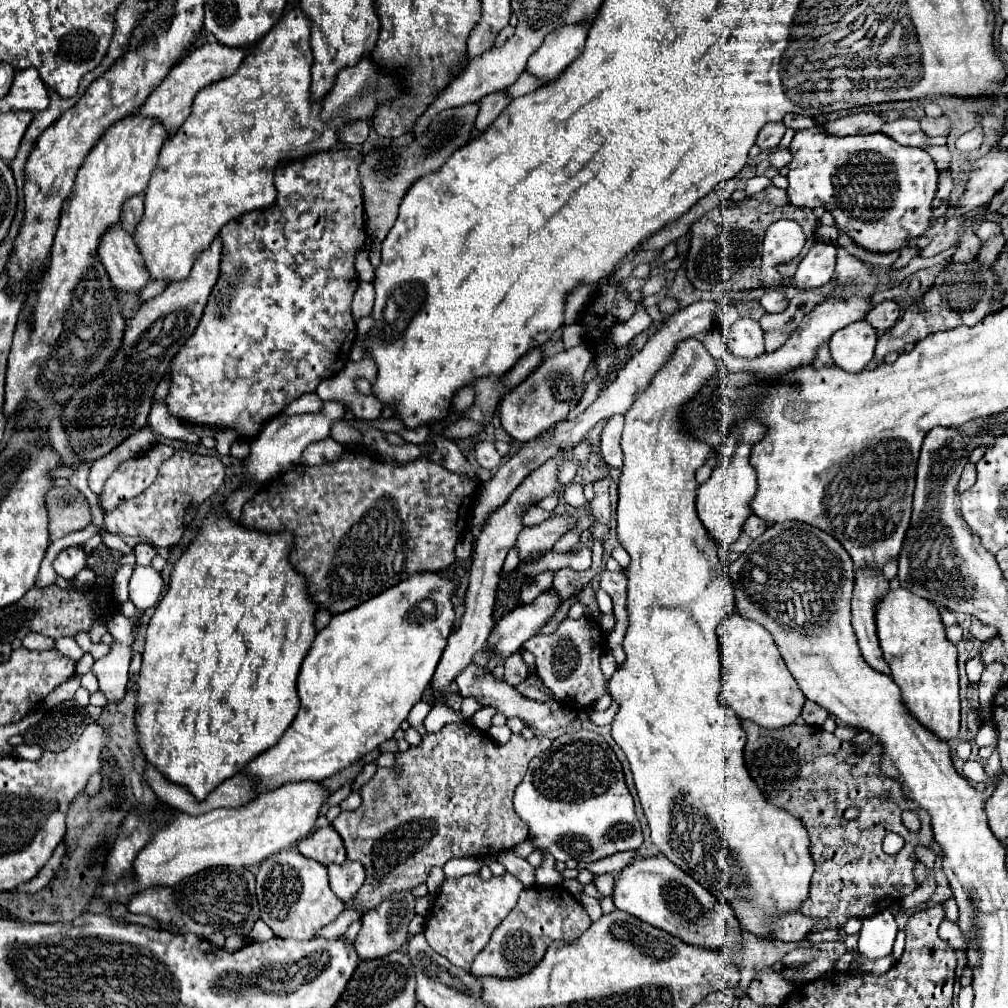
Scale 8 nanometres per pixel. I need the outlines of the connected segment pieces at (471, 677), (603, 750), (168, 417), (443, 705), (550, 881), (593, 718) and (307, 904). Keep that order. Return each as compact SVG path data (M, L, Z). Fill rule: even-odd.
M469 663L459 675L457 675L457 685L459 685L459 693L463 697L473 697L477 699L481 705L489 705L495 707L497 713L503 713L507 719L509 717L517 717L521 719L527 727L537 729L539 733L553 733L557 729L565 729L569 725L573 725L579 717L577 711L571 711L567 707L563 707L557 701L535 701L529 697L523 697L515 687L511 687L509 683L505 683L503 679L497 679L491 671L485 671L485 667L477 665L477 663Z
M587 729L567 731L559 735L547 751L543 751L529 763L527 775L515 789L513 807L519 819L529 825L529 841L533 843L533 847L549 851L557 861L575 859L589 865L619 851L635 851L643 843L641 825L635 817L633 797L625 785L621 763L617 761L607 741Z
M159 399L159 401L153 401L151 405L151 421L149 425L161 433L163 437L167 439L177 439L177 441L185 441L185 443L199 443L199 437L191 431L187 431L181 421L171 415L165 399Z
M441 701L441 703L431 707L431 711L429 711L429 715L425 717L423 723L427 733L437 733L447 723L463 723L463 721L465 721L463 715L453 711L447 701Z
M545 853L543 865L535 869L535 883L539 887L557 887L563 883L561 873L555 869L555 859L549 853Z
M613 701L613 705L611 705L607 711L601 711L601 713L593 713L593 711L591 711L589 721L591 721L591 723L595 723L595 725L599 725L599 727L609 725L609 723L613 721L613 717L615 717L615 711L617 711L617 703Z
M281 851L265 859L257 873L257 887L261 919L283 939L313 939L319 929L335 921L343 911L343 903L329 889L327 867L303 857L299 851Z

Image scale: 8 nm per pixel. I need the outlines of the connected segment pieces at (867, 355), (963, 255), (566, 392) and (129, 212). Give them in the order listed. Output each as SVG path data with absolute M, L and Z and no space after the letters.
M861 319L839 329L835 337L829 341L829 349L833 361L841 369L849 373L859 373L873 359L875 343L877 343L875 327Z
M969 225L963 227L961 237L959 237L959 249L953 255L953 261L957 261L957 263L973 261L979 255L981 245L983 245L983 241L973 233L973 229Z
M581 343L577 347L565 349L549 359L545 359L523 383L511 389L499 405L499 419L503 429L521 443L537 439L543 431L567 419L569 411L575 409L585 391L585 371L589 369L595 353L589 345Z
M135 195L135 199L127 199L127 203L123 205L121 227L125 227L129 235L135 235L135 229L141 219L143 219L143 195Z

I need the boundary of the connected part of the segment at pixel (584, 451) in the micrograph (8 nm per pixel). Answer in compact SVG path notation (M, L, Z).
M583 439L579 445L575 445L575 447L569 451L569 455L571 455L573 459L577 459L579 465L587 463L589 457L591 457L591 453L593 453L593 447L591 447L591 443L589 443L587 439Z

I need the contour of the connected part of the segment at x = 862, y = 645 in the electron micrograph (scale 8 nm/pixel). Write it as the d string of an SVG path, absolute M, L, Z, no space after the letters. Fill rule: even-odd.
M855 571L855 575L857 577L855 577L851 609L853 609L853 629L859 641L859 649L865 661L873 669L881 673L889 673L889 667L883 659L877 641L877 621L875 621L877 603L881 601L881 597L887 595L889 583L879 571Z

